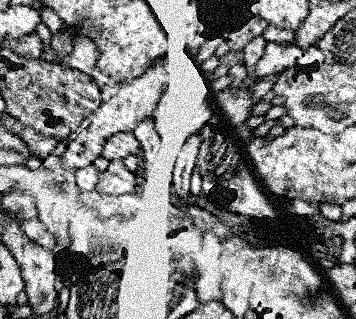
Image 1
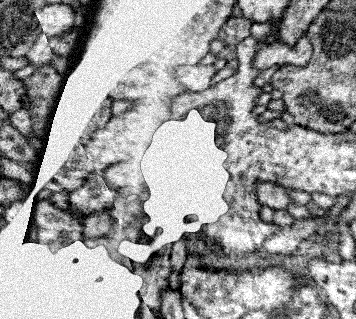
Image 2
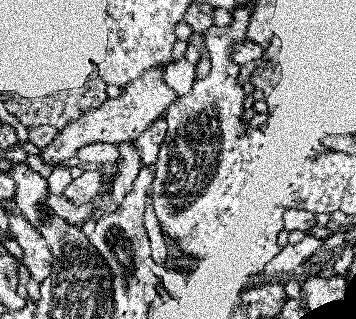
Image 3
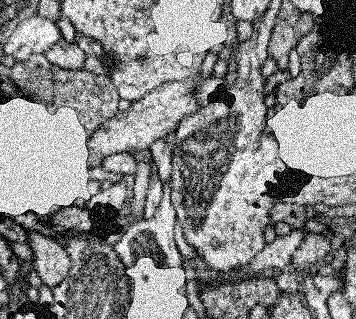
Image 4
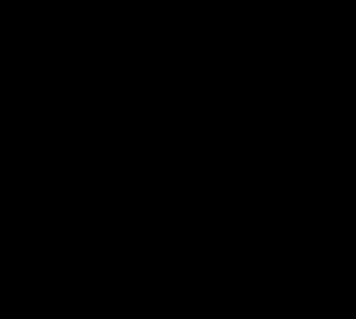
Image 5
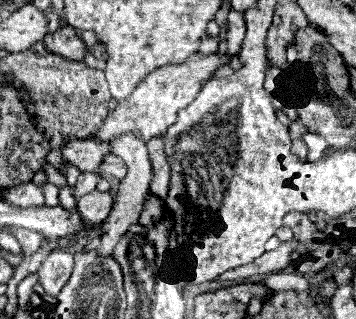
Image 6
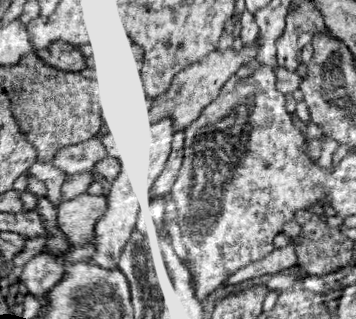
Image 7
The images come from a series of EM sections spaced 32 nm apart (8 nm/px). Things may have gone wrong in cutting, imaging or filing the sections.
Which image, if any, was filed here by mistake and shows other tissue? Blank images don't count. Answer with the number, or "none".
none

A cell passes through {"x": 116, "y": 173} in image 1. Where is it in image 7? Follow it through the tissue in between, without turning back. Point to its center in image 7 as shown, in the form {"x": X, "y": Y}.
{"x": 80, "y": 212}

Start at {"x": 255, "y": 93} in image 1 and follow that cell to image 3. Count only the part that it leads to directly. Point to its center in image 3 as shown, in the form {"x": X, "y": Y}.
{"x": 246, "y": 71}

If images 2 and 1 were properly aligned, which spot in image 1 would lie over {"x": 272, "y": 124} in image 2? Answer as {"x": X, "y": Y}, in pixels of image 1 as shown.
{"x": 274, "y": 132}

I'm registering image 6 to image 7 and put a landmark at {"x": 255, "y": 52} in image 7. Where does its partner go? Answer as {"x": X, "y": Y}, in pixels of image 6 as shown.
{"x": 243, "y": 51}

